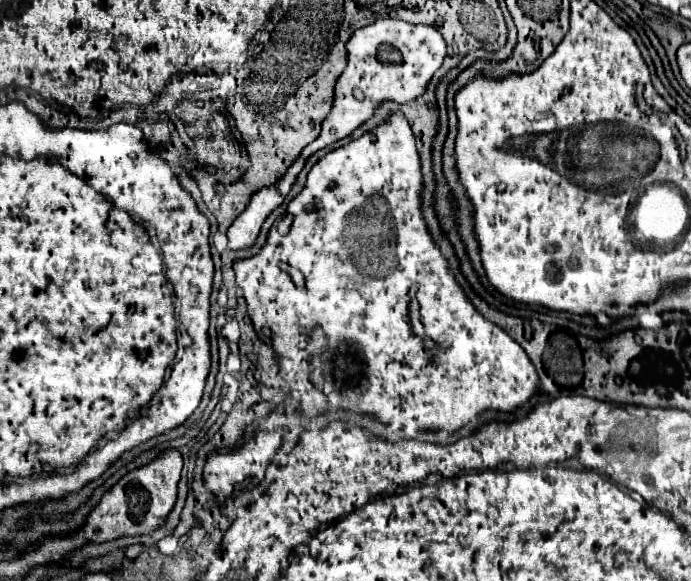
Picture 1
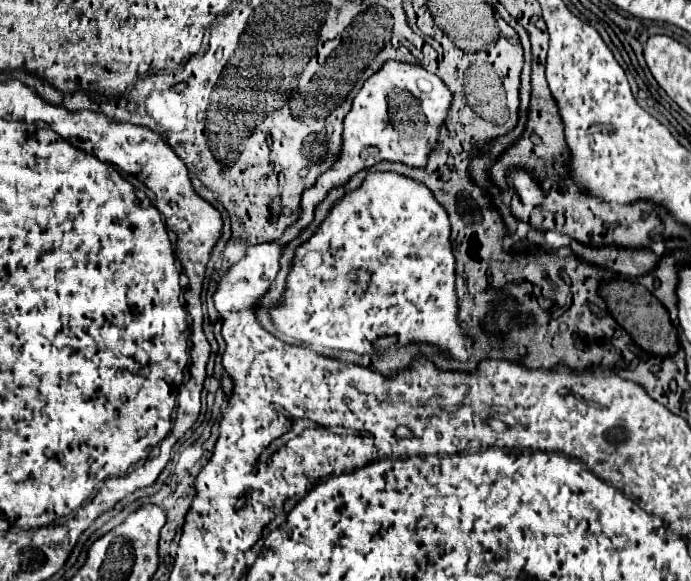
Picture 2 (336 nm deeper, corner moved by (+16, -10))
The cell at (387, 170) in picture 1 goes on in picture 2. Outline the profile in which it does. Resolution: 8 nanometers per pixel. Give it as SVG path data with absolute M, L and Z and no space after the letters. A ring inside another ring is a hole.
M394 172L370 174L358 190L348 192L332 208L318 232L296 248L292 272L286 280L284 306L272 312L272 320L280 332L302 342L316 346L336 342L338 348L332 350L362 354L370 352L376 338L395 335L397 344L393 350L410 342L428 342L456 360L466 360L472 342L464 336L466 332L456 318L454 268L448 214L432 192L424 184Z

